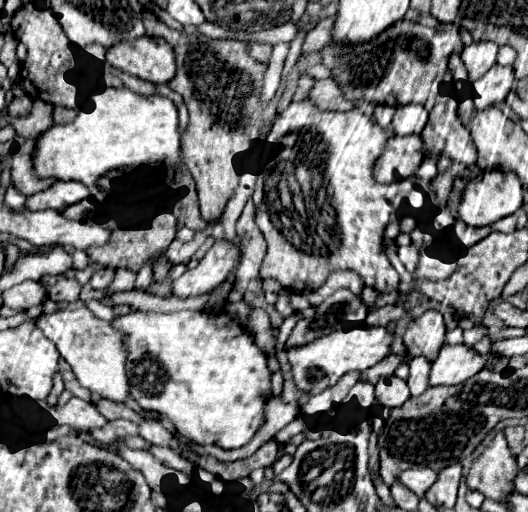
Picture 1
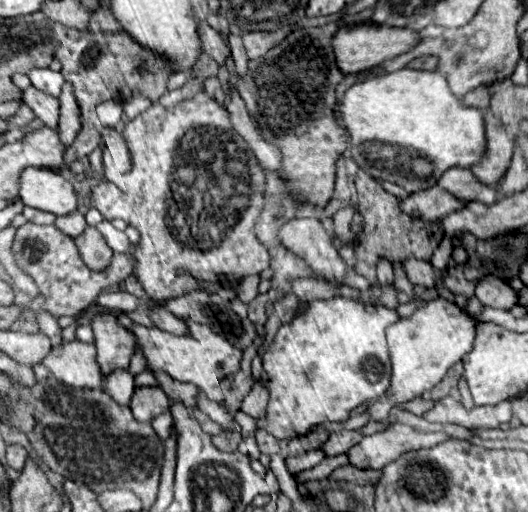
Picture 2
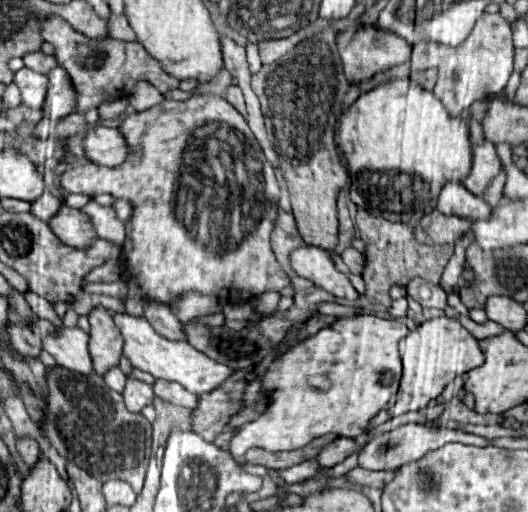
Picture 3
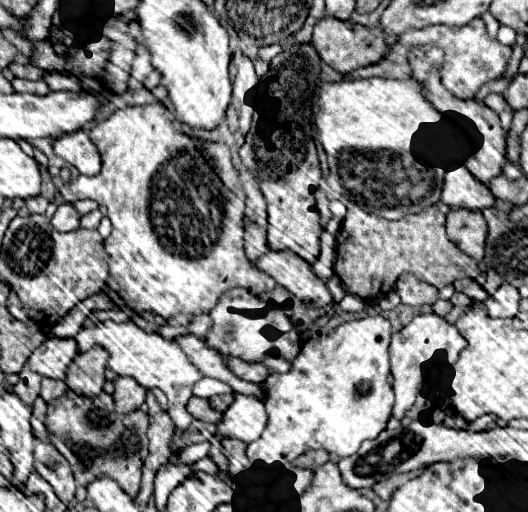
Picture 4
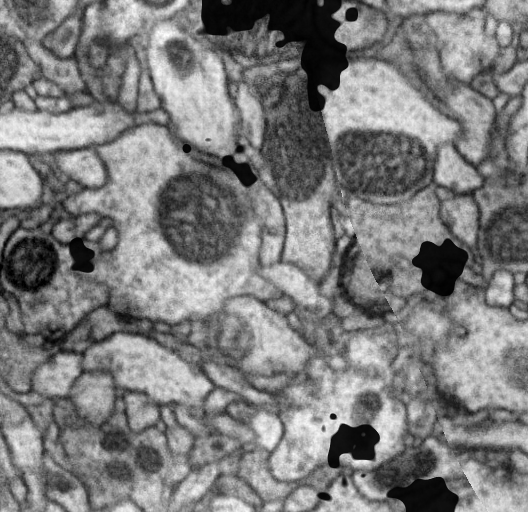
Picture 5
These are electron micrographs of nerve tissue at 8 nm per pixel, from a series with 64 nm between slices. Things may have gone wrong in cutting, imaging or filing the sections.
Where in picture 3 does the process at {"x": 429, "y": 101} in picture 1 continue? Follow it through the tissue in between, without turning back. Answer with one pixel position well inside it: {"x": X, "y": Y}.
{"x": 104, "y": 71}

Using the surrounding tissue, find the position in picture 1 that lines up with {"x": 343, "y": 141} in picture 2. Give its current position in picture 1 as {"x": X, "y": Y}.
{"x": 189, "y": 160}

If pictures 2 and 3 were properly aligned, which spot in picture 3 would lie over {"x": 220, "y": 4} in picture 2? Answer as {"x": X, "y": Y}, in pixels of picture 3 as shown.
{"x": 235, "y": 9}

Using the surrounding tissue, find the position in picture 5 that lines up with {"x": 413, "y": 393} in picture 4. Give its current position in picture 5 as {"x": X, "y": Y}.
{"x": 425, "y": 409}

